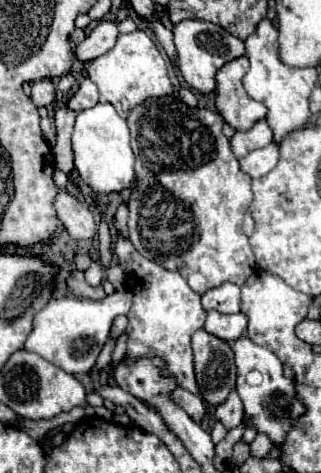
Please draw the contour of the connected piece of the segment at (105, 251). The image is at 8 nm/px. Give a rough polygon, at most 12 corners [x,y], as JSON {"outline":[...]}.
{"outline":[[104,217],[98,223],[100,263],[110,267],[112,235]]}

